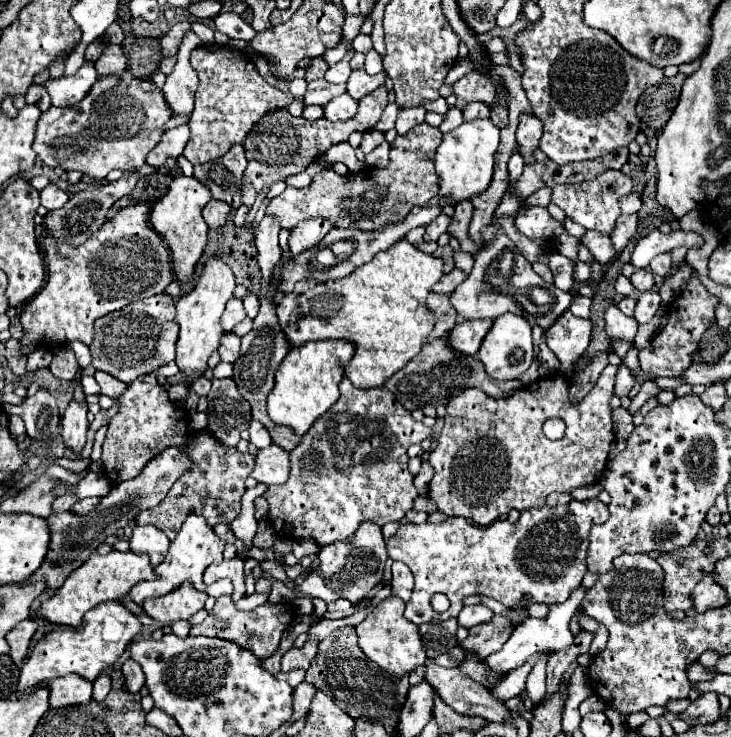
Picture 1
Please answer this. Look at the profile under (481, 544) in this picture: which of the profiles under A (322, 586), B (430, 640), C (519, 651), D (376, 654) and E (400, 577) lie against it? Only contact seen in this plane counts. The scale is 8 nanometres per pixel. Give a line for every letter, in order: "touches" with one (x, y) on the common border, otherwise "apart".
A: touches (386, 550)
B: touches (438, 621)
C: touches (567, 598)
D: touches (407, 618)
E: touches (412, 577)

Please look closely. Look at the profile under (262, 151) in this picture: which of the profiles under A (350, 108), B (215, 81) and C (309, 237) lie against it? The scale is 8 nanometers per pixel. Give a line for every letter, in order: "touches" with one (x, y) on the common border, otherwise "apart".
A: touches (343, 120)
B: touches (261, 118)
C: apart

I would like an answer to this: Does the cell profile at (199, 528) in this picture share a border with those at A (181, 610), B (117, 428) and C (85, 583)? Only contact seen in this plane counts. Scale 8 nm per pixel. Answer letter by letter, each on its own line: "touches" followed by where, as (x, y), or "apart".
A: touches (173, 589)
B: touches (185, 520)
C: touches (144, 580)

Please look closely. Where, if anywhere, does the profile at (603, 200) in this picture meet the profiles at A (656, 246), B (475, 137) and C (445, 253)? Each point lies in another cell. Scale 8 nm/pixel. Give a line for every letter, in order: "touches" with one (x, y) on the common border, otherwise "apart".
A: apart
B: apart
C: apart

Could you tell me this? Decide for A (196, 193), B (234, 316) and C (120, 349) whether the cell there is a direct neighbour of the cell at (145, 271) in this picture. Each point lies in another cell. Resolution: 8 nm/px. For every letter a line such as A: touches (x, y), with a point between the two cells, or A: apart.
A: touches (164, 240)
B: apart
C: touches (119, 309)

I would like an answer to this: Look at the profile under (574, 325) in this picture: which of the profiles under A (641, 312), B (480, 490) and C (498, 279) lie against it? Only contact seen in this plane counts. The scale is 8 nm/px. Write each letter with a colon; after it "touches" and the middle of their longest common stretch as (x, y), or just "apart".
A: apart
B: touches (564, 375)
C: touches (556, 319)

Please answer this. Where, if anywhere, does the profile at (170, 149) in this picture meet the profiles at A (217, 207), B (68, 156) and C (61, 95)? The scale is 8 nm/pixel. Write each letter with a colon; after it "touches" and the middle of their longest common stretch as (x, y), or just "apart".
A: apart
B: touches (154, 147)
C: apart

